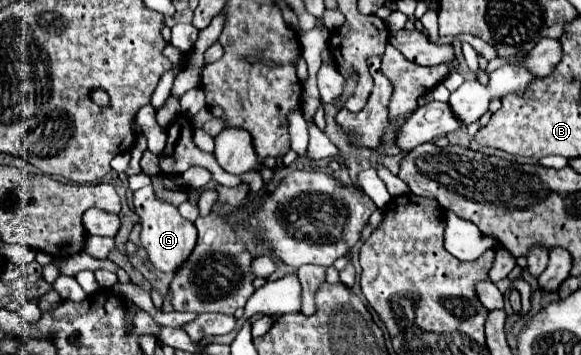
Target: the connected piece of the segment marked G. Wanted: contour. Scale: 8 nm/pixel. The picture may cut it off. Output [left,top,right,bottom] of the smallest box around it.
[134,185,196,273]

